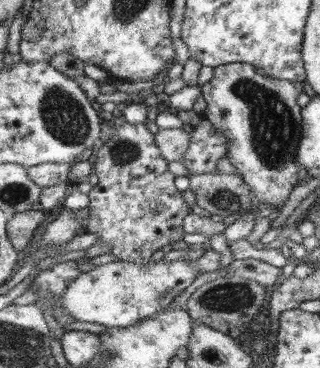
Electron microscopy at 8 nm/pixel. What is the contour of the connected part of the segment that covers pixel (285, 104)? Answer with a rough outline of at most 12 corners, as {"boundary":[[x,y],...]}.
{"boundary":[[215,67],[202,117],[259,203],[297,184],[299,81]]}

